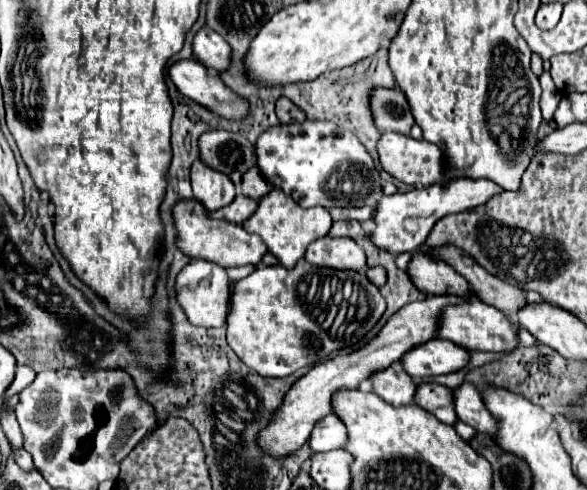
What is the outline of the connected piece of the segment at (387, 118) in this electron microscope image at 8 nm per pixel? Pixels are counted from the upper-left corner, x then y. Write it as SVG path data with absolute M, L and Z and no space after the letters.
M398 86L374 88L374 92L370 92L370 110L374 116L376 128L380 132L392 130L400 134L410 134L410 128L414 126L408 100Z

